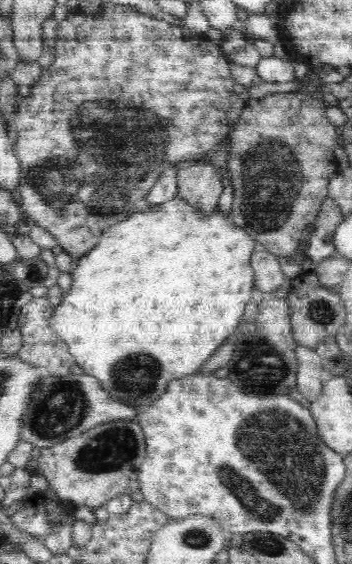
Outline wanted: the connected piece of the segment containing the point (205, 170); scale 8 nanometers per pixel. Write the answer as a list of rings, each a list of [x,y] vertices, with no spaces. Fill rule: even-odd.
[[[206,158],[184,165],[179,169],[179,199],[184,199],[200,213],[216,211],[219,195],[224,187],[220,182],[221,174]]]

